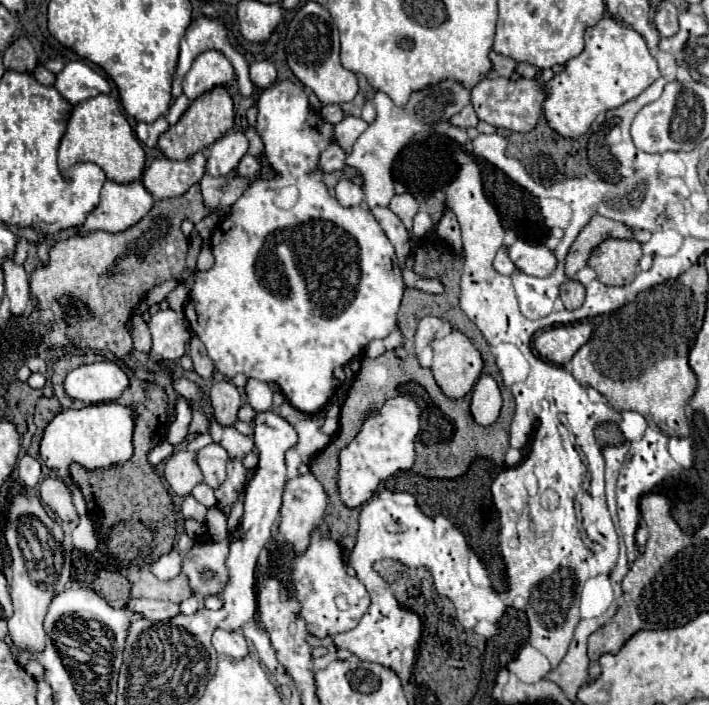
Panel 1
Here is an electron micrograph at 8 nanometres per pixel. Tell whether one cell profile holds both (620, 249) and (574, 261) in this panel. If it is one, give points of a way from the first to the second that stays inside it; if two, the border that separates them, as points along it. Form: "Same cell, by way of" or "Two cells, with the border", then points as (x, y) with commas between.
Two cells, with the border (588, 265), (588, 260), (591, 258), (593, 251), (604, 240), (609, 240), (610, 238), (633, 239)

